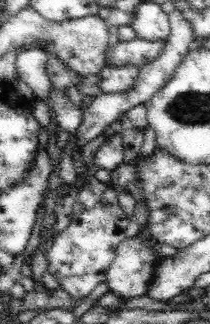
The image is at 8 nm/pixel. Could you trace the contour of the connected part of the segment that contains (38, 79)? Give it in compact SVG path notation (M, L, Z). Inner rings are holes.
M25 50L16 61L16 76L20 76L34 91L34 98L43 100L52 85L46 75L47 52Z

